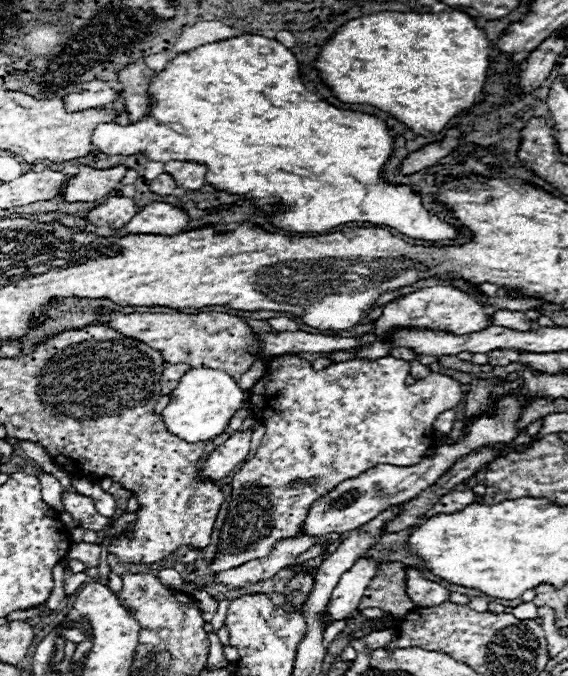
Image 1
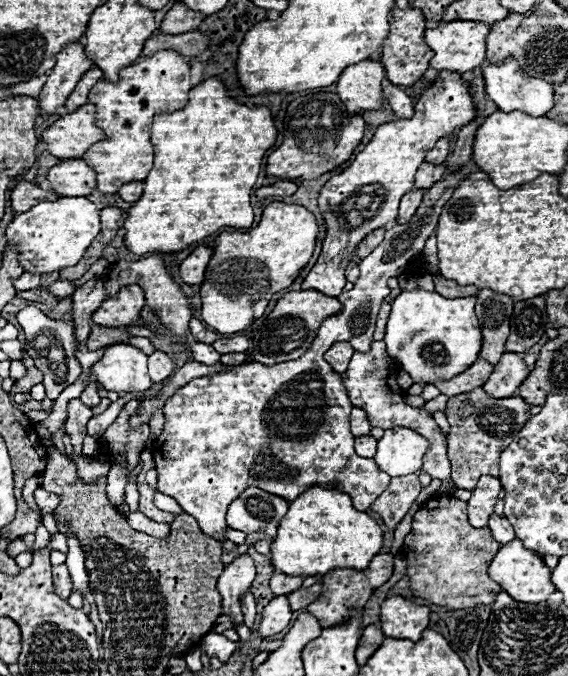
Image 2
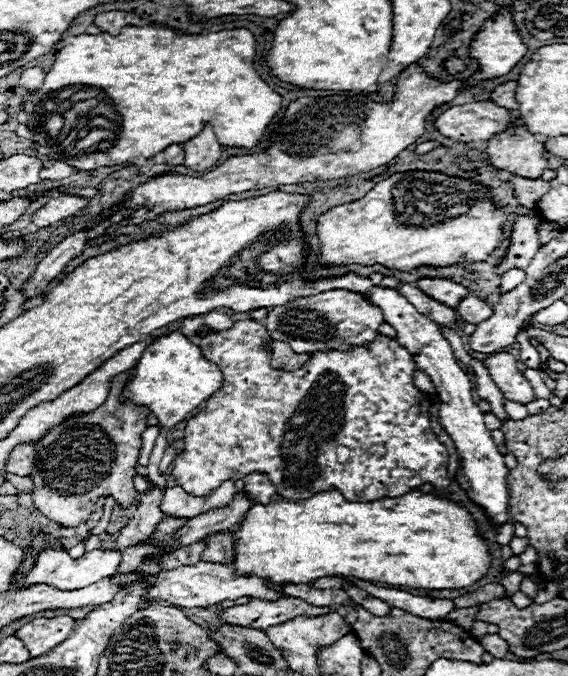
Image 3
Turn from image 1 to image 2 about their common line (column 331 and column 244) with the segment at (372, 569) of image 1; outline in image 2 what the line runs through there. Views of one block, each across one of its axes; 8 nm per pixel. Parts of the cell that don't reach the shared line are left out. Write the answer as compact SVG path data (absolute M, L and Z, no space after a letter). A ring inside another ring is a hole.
M246 594L246 598L242 598L242 612L244 612L244 624L248 628L254 628L254 618L256 618L256 602L252 594Z

